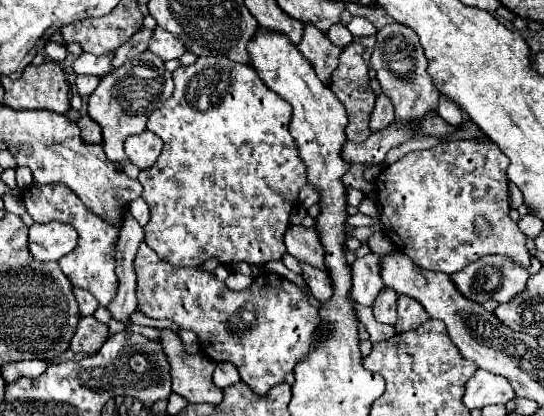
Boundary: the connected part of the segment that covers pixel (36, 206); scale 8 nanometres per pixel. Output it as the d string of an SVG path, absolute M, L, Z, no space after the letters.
M33 183L21 193L21 201L25 203L27 213L37 223L61 221L73 225L73 229L79 233L79 243L73 249L73 253L67 253L65 257L59 259L59 267L69 277L73 287L87 289L89 293L95 295L99 305L109 305L117 295L117 285L119 285L119 279L115 275L115 257L113 257L113 249L119 237L119 227L89 211L89 207L79 197L73 197L73 193L60 183L47 185Z

